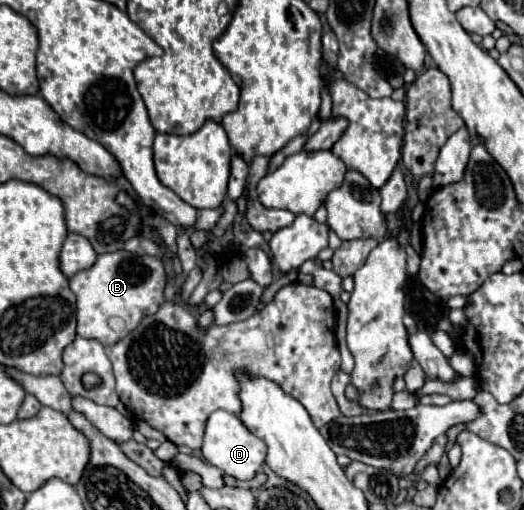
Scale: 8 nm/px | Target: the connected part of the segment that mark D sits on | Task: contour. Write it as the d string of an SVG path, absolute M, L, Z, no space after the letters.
M217 410L209 416L201 450L209 464L221 468L225 474L237 480L251 480L257 474L257 470L261 468L261 464L265 462L265 454L267 454L265 442L257 438L255 434L251 434L247 426L239 420L239 416L225 412L225 410Z

